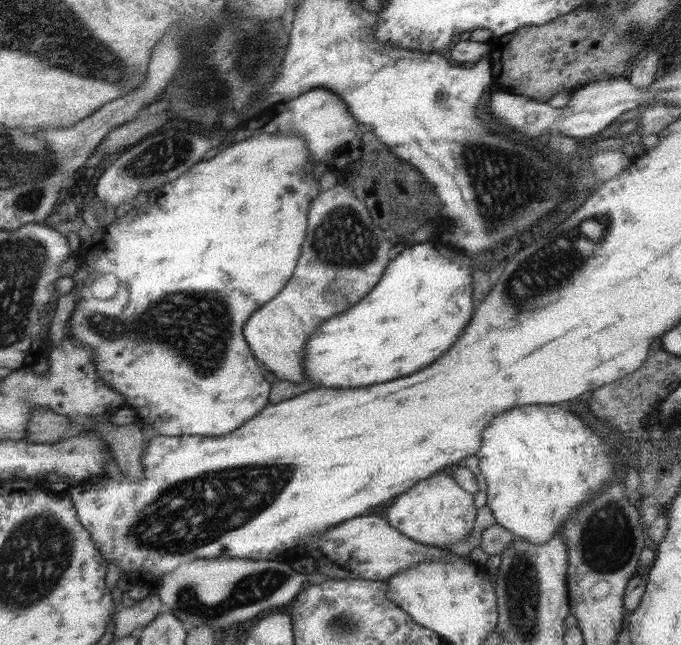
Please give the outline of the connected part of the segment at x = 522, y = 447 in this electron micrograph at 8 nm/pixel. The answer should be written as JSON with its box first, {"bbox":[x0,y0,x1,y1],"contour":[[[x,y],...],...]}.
{"bbox":[475,406,618,544],"contour":[[[523,406],[523,408],[513,408],[501,416],[497,416],[485,430],[483,430],[483,444],[481,444],[479,452],[475,454],[478,460],[478,468],[482,478],[485,479],[486,505],[491,510],[496,524],[503,526],[507,531],[511,532],[516,538],[526,540],[531,544],[545,544],[556,532],[562,530],[563,522],[567,516],[573,514],[579,506],[583,506],[592,498],[595,498],[606,486],[612,484],[612,480],[618,474],[618,468],[612,463],[612,455],[607,452],[607,445],[603,440],[587,427],[583,422],[571,412],[561,410],[559,406]]]}

